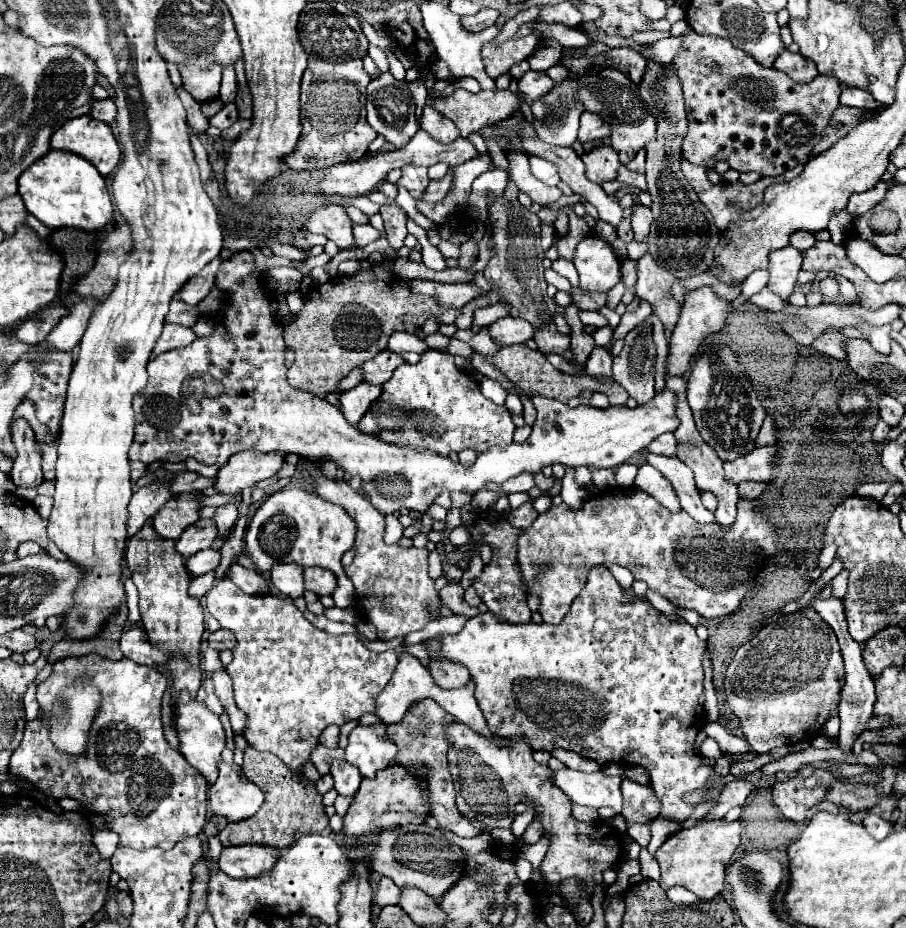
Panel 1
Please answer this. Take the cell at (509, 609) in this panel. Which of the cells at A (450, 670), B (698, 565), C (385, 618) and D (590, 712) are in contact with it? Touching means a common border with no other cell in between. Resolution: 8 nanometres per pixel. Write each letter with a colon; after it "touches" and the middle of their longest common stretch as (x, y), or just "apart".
A: apart
B: touches (518, 564)
C: apart
D: touches (506, 621)

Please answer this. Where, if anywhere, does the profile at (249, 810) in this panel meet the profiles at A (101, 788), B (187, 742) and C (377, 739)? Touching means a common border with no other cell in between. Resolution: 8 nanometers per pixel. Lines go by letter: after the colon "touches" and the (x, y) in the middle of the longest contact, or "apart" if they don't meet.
A: touches (207, 800)
B: touches (218, 772)
C: apart

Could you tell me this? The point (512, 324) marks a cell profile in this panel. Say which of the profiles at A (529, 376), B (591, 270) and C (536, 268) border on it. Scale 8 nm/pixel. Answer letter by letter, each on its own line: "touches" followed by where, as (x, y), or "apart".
A: touches (511, 344)
B: apart
C: touches (527, 321)

